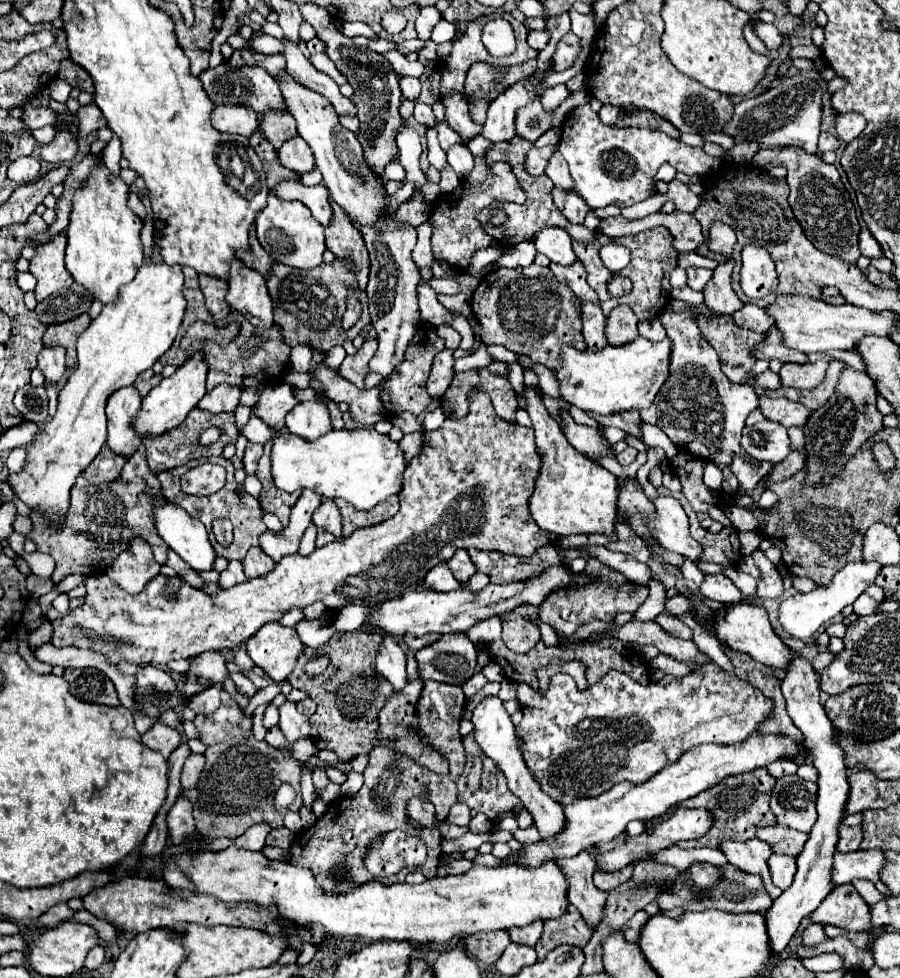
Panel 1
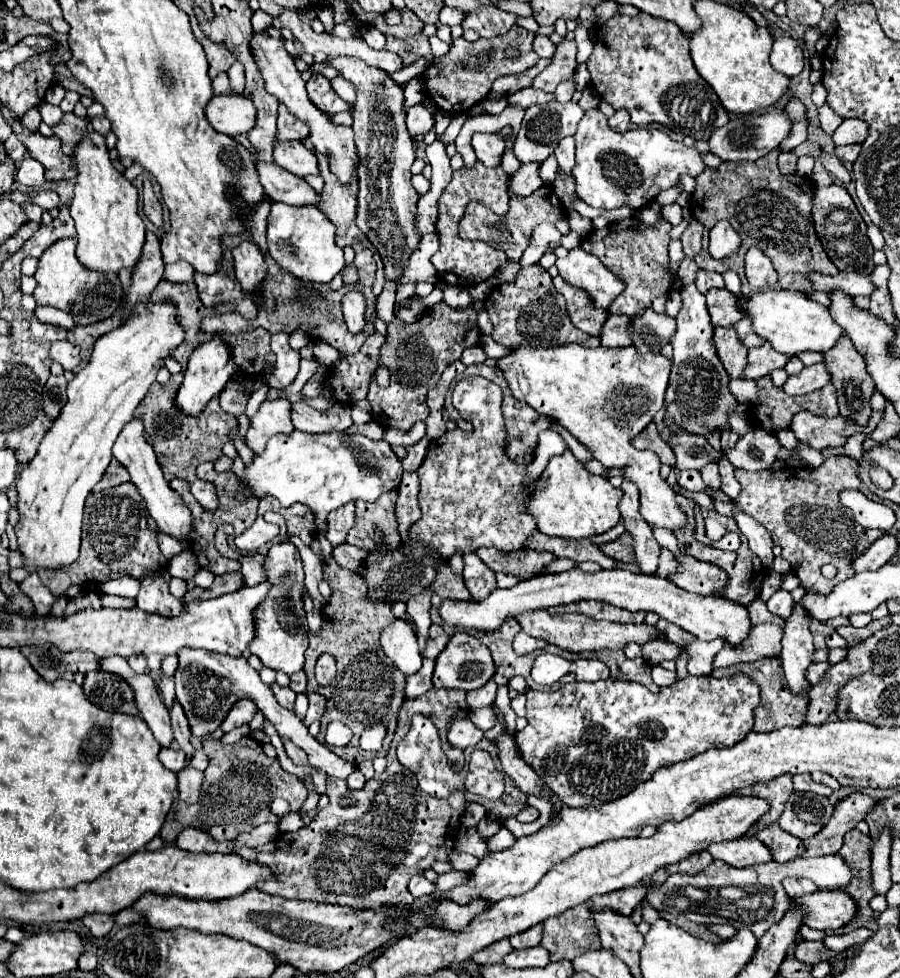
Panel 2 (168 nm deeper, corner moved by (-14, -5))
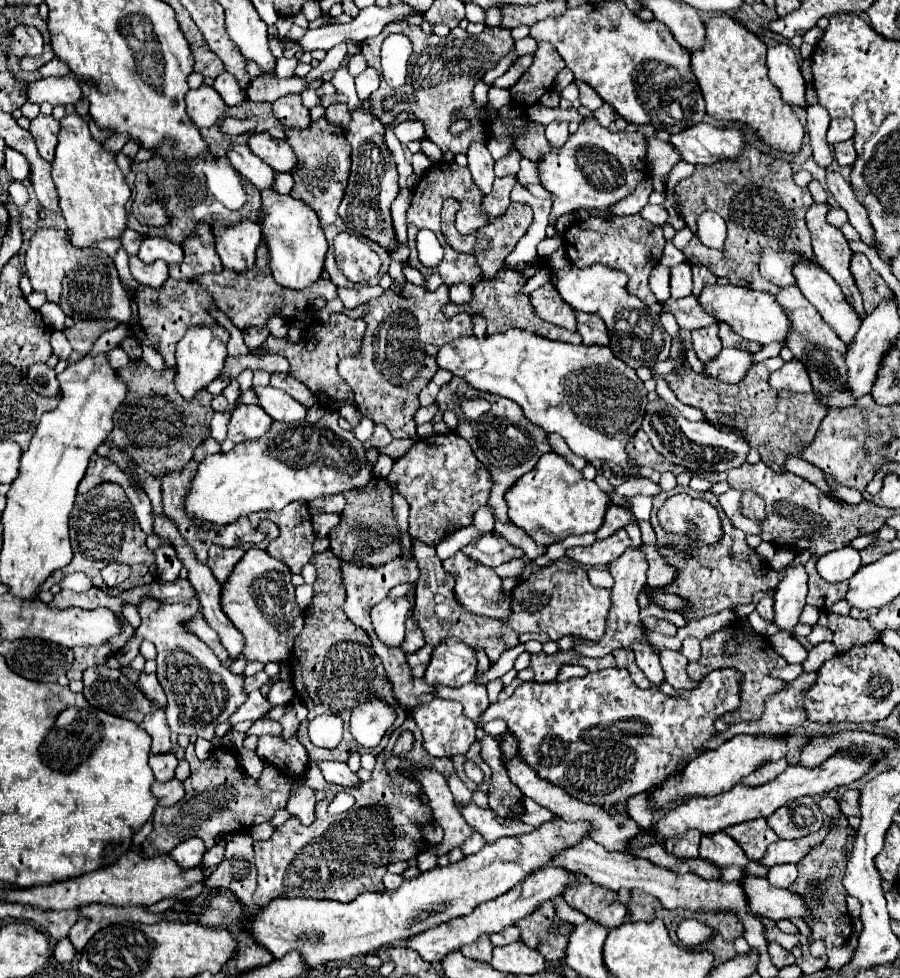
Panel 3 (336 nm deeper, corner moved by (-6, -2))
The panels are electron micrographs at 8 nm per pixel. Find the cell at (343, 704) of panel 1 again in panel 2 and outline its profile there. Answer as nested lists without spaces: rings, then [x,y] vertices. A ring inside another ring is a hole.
[[[327,557],[323,561],[323,579],[329,583],[333,593],[321,611],[321,629],[317,633],[309,633],[309,647],[305,651],[303,671],[307,675],[307,689],[327,699],[317,739],[323,741],[325,729],[331,721],[345,723],[353,731],[353,739],[347,745],[347,749],[335,753],[357,765],[363,759],[367,759],[367,753],[359,749],[361,731],[375,723],[385,725],[387,729],[395,727],[397,713],[405,701],[405,675],[391,663],[391,659],[387,659],[387,655],[379,647],[379,633],[395,619],[395,615],[389,603],[371,603],[367,599],[369,591],[363,577],[339,567],[333,557]],[[323,653],[333,655],[337,661],[337,677],[331,681],[329,687],[321,687],[315,681],[315,663]]]

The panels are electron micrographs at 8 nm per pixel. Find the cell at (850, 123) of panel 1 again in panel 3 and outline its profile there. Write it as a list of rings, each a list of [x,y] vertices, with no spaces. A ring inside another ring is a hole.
[[[833,118],[827,130],[827,142],[837,144],[843,140],[851,140],[853,132],[855,132],[855,124],[851,118]]]

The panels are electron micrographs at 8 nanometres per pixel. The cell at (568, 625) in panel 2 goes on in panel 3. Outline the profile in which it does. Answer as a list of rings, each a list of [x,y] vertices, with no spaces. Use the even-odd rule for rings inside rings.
[[[457,552],[455,556],[447,558],[443,562],[443,568],[447,572],[453,572],[455,576],[455,596],[457,600],[471,612],[475,614],[483,614],[483,616],[489,616],[489,618],[497,618],[497,620],[509,620],[511,618],[511,602],[513,602],[513,596],[511,592],[505,592],[503,586],[501,586],[501,578],[487,566],[471,560],[469,556],[465,556],[463,552]]]

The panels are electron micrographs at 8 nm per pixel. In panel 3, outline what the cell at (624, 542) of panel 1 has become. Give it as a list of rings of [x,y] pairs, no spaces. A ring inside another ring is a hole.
[[[617,530],[613,536],[609,536],[605,540],[597,540],[591,546],[569,548],[567,556],[585,564],[585,566],[607,566],[615,558],[619,558],[629,544],[631,544],[631,538],[627,536],[627,532]]]

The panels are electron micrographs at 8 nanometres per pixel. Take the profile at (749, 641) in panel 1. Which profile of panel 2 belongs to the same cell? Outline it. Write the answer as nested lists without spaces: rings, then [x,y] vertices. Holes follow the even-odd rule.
[[[581,569],[563,571],[557,575],[537,575],[527,581],[519,581],[515,587],[509,589],[495,589],[485,601],[481,603],[453,603],[443,601],[439,615],[443,617],[445,625],[461,627],[461,629],[475,629],[475,631],[493,631],[501,627],[501,623],[507,617],[515,617],[523,611],[535,611],[535,609],[547,609],[557,605],[567,605],[583,599],[595,599],[605,601],[615,607],[623,607],[627,611],[655,611],[659,617],[683,627],[691,635],[695,635],[701,641],[713,641],[717,637],[723,637],[731,645],[739,645],[751,629],[751,621],[747,615],[747,609],[743,605],[731,603],[723,597],[703,597],[689,591],[683,591],[681,587],[673,585],[667,579],[661,579],[657,575],[641,575],[641,573],[629,573],[623,569],[601,569],[599,573],[583,573]]]

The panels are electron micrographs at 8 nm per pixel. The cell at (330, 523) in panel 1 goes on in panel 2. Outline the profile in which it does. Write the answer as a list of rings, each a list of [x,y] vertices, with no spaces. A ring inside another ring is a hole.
[[[349,502],[347,505],[329,513],[329,517],[327,517],[327,525],[329,525],[327,539],[333,547],[345,543],[345,535],[355,523],[355,512],[355,503]]]

